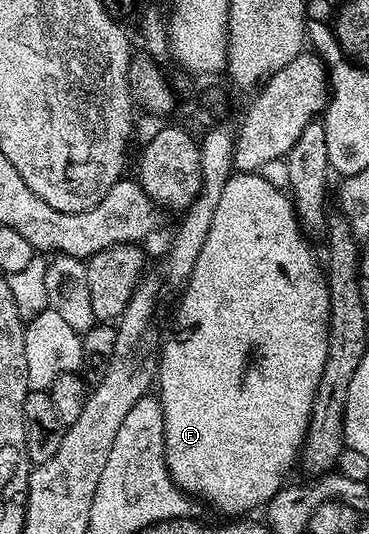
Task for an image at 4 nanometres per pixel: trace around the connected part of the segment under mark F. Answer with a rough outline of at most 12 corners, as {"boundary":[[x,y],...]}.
{"boundary":[[226,183],[158,353],[164,461],[284,488],[328,358],[291,196]]}

